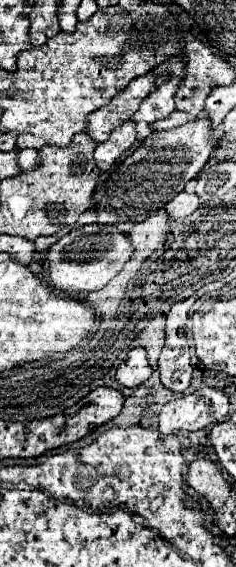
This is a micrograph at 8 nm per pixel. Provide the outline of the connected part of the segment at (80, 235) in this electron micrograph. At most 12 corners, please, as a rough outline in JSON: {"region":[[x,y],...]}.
{"region":[[116,225],[76,227],[44,261],[52,287],[90,293],[132,257]]}

